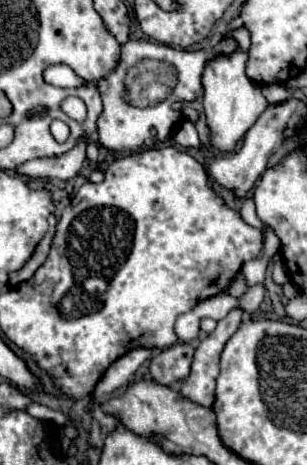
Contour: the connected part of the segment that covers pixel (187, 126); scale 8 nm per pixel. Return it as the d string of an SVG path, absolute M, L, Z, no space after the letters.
M184 120L176 130L174 130L174 134L172 134L172 142L176 142L176 144L180 144L180 146L198 146L200 144L200 140L198 140L198 132L196 132L196 128L194 128L194 124L190 122L190 120Z

